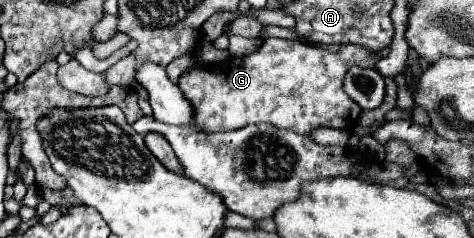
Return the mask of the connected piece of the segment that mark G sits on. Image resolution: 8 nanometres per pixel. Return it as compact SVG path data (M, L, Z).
M267 38L263 46L243 58L231 58L221 68L191 70L181 76L179 88L185 98L197 108L197 120L205 132L227 132L247 124L269 122L277 128L289 128L297 134L309 134L319 126L333 126L345 130L349 126L351 106L351 128L357 124L361 108L343 90L343 78L353 64L367 62L373 66L379 58L387 56L389 48L379 56L367 56L363 48L341 46L337 54L281 38Z

